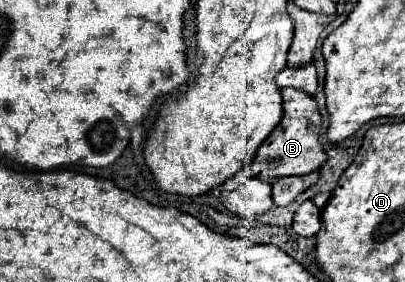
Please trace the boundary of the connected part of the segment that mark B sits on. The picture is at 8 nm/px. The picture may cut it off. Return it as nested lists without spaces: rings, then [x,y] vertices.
[[[291,87],[283,89],[281,93],[283,93],[283,119],[273,129],[269,139],[261,143],[261,147],[255,151],[253,159],[247,165],[247,169],[257,179],[265,179],[267,183],[273,183],[275,179],[289,175],[309,175],[313,171],[319,171],[327,161],[327,153],[319,141],[323,121],[315,99],[309,97],[305,91]]]

